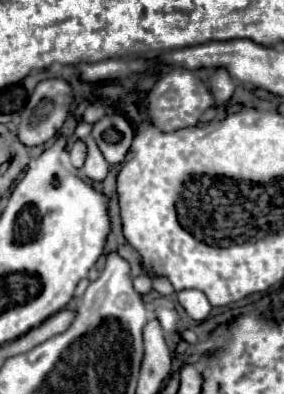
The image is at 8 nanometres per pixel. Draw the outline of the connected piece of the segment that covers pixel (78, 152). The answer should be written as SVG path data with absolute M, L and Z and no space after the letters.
M77 140L77 142L73 144L73 148L71 148L71 164L73 164L75 168L81 168L83 162L85 162L85 154L87 154L85 142Z

